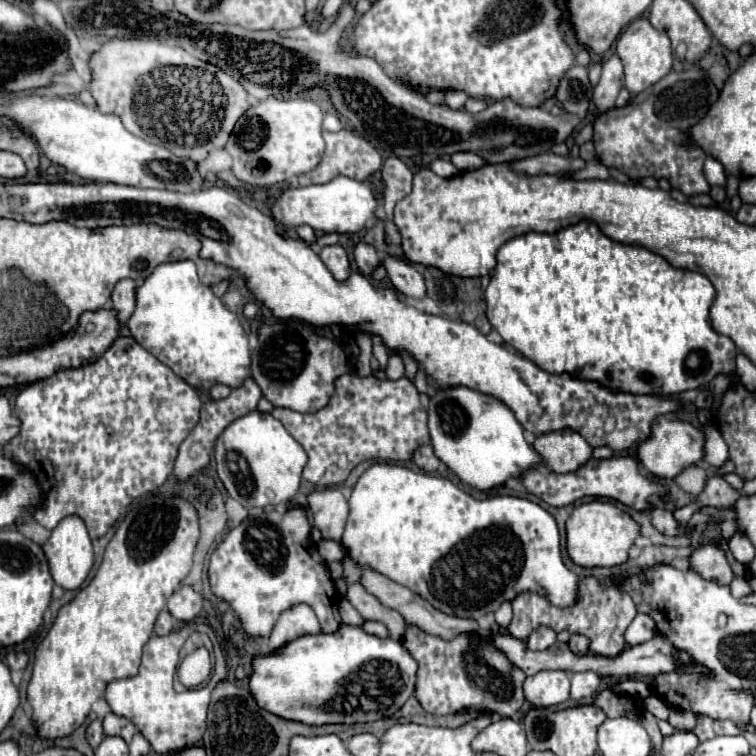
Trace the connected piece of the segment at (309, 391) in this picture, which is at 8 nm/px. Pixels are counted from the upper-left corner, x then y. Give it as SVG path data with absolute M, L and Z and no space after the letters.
M280 320L260 330L260 348L252 354L252 378L260 386L264 398L270 400L276 408L290 408L302 414L318 412L320 408L324 408L324 404L328 404L336 376L342 376L346 372L350 372L350 366L342 346L300 320Z

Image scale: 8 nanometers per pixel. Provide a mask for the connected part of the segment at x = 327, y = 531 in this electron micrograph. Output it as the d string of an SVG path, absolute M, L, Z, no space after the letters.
M330 488L324 492L312 492L308 496L308 502L314 514L314 526L322 532L322 538L340 542L344 520L348 516L346 498L338 492L338 488Z

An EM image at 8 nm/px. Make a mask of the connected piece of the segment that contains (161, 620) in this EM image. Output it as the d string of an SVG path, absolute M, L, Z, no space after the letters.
M162 610L156 624L154 624L154 634L156 636L166 636L166 634L172 632L172 628L174 628L174 618L170 616L168 610Z

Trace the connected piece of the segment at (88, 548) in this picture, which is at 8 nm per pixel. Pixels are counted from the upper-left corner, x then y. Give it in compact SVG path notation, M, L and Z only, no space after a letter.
M68 516L68 518L60 520L58 526L52 530L52 536L48 538L48 542L42 548L48 558L48 566L50 566L54 582L58 586L62 586L64 590L78 590L94 564L92 542L90 542L84 522L78 516Z

